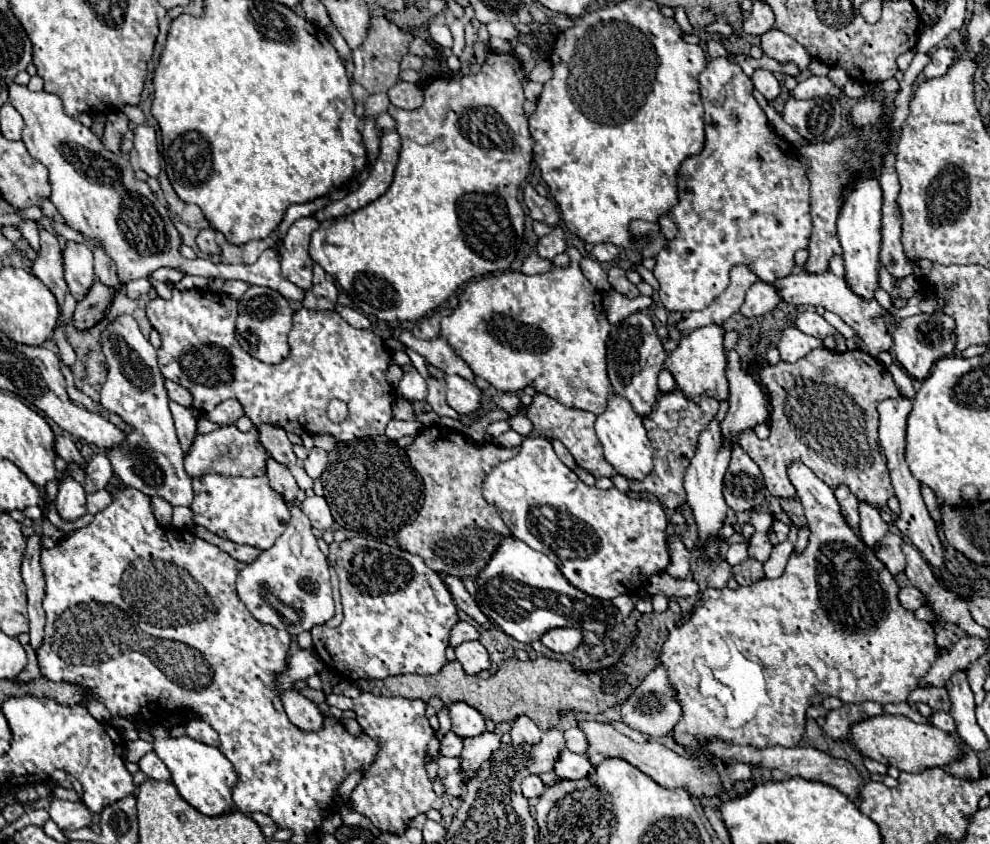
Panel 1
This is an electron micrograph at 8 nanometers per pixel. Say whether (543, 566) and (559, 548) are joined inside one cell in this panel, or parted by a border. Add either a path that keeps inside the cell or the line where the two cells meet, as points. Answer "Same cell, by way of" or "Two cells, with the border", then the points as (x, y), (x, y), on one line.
Two cells, with the border (512, 536), (527, 543), (531, 549), (545, 553), (559, 567), (565, 579), (571, 585), (578, 587), (587, 595), (591, 595)

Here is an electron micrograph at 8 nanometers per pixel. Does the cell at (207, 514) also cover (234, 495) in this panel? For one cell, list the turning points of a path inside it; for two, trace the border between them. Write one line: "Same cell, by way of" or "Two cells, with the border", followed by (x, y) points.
Same cell, by way of (220, 503)

